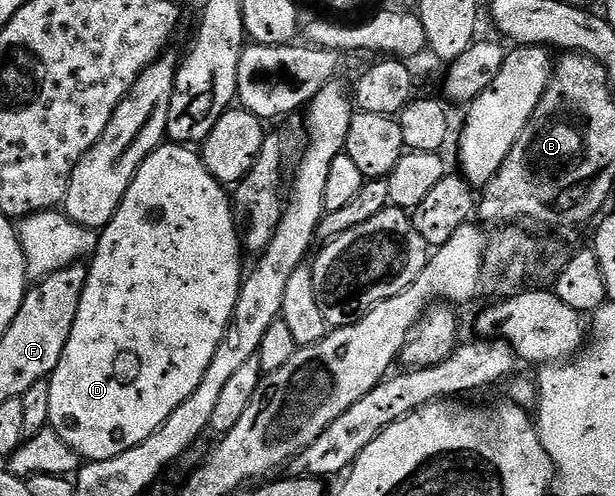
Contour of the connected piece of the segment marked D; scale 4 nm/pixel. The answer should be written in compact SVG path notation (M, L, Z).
M162 144L151 156L145 158L138 168L118 212L108 221L107 226L98 234L98 256L90 262L90 281L84 286L82 304L78 304L78 316L74 320L74 328L70 328L70 340L66 340L66 352L62 352L62 360L58 360L58 368L54 368L50 384L50 416L48 426L70 444L74 453L89 462L110 460L110 456L122 456L130 448L142 444L166 419L202 384L202 376L206 376L206 368L210 368L210 360L214 360L214 352L222 348L226 335L232 325L232 313L238 304L240 287L246 277L244 270L245 251L242 249L242 234L238 229L238 215L234 209L233 199L229 191L206 168L203 158L195 149L184 144Z

